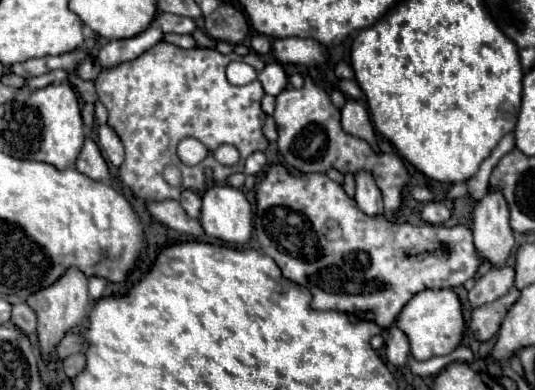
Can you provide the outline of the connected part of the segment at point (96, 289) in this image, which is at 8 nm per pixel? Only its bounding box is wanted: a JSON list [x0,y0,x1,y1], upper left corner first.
[89,276,105,300]

